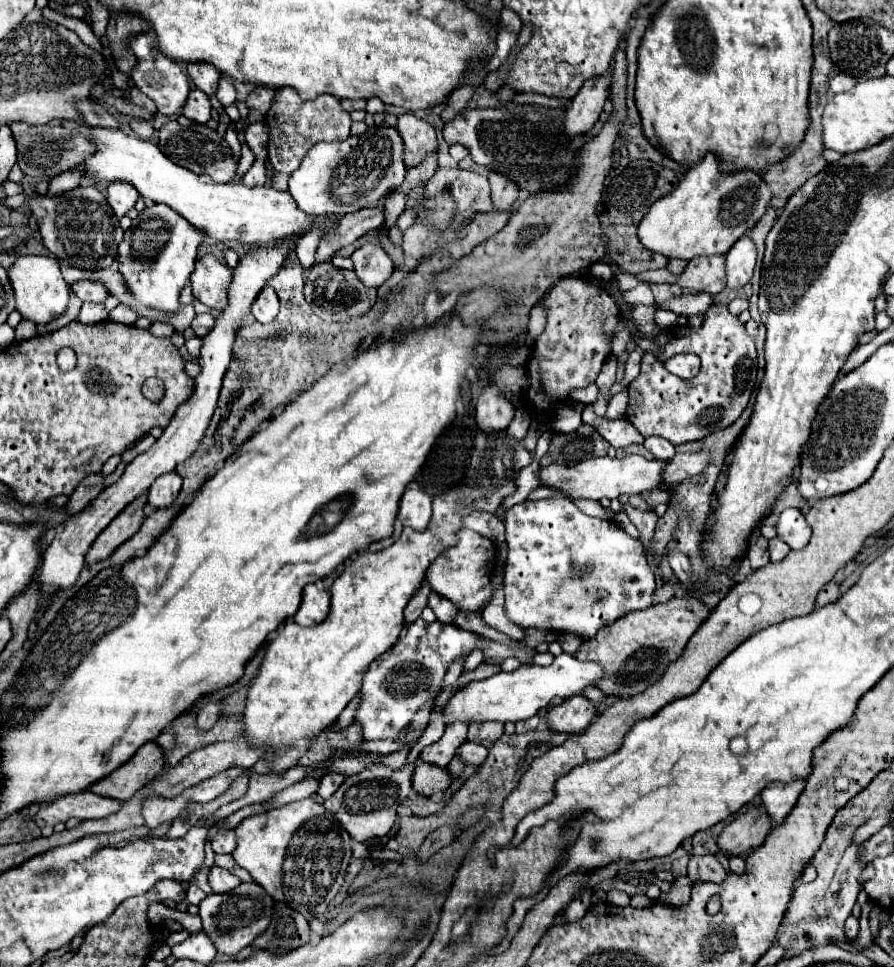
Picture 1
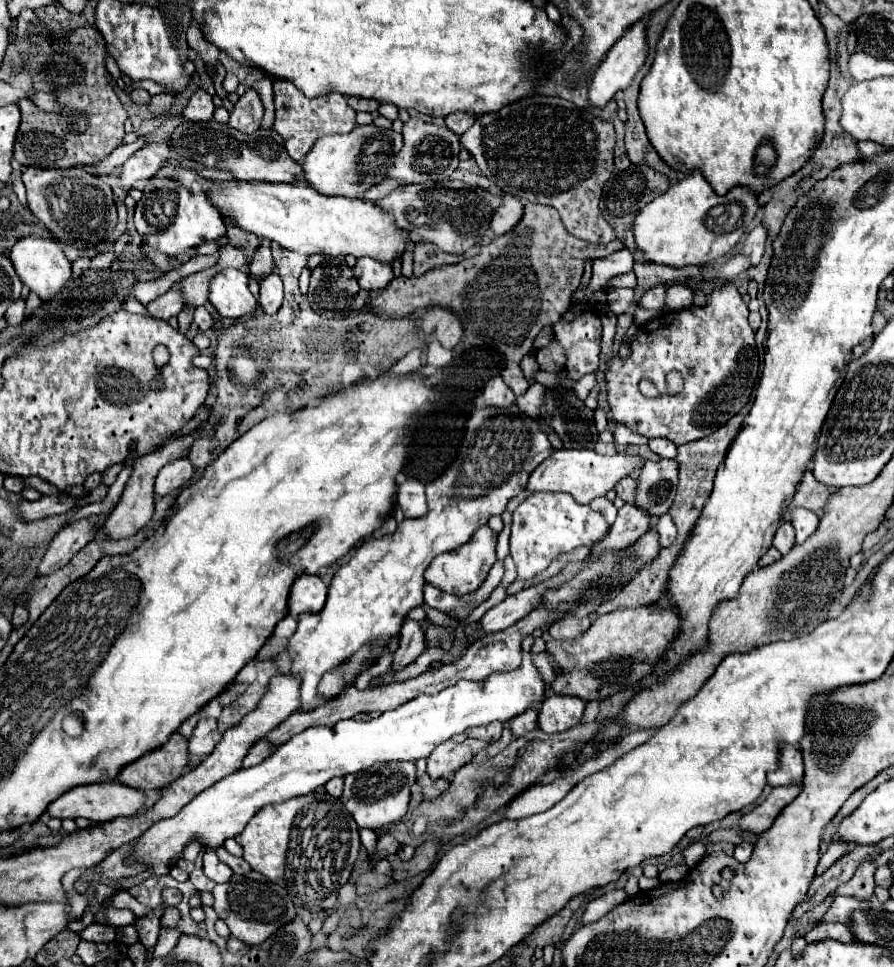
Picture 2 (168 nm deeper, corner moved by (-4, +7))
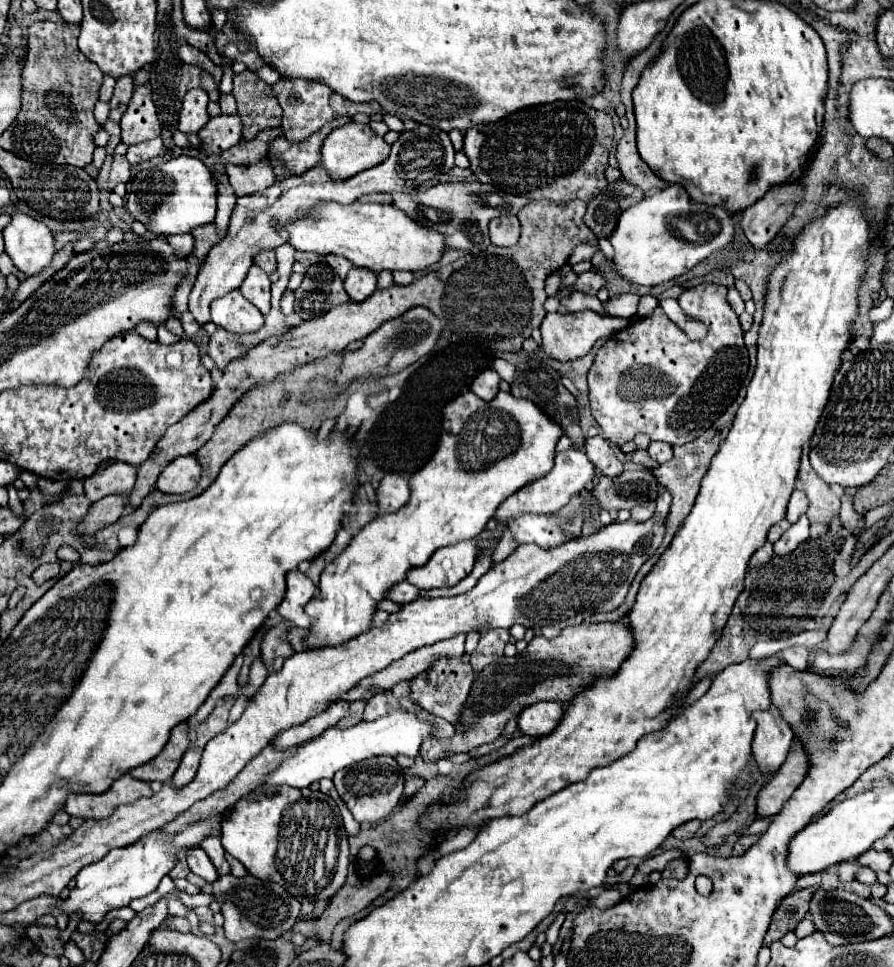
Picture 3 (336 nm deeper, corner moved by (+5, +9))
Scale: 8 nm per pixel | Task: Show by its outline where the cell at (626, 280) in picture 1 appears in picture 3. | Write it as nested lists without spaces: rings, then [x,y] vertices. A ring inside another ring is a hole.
[[[588,271],[588,273],[582,273],[578,275],[578,281],[574,283],[574,289],[576,291],[582,291],[586,295],[592,295],[596,297],[596,293],[606,287],[606,279],[598,273],[598,271]]]

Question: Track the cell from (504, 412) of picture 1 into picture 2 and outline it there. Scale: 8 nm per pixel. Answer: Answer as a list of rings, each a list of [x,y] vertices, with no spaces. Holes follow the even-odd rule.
[[[493,377],[485,383],[483,399],[485,399],[485,405],[491,405],[491,407],[511,407],[515,403],[513,391],[501,377]]]

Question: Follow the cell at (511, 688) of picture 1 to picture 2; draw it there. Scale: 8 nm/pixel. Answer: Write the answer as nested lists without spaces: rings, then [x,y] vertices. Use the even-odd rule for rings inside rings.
[[[525,653],[517,671],[493,673],[481,683],[461,679],[437,695],[419,695],[371,721],[349,719],[335,727],[311,727],[277,747],[263,763],[241,769],[205,789],[175,817],[151,825],[145,835],[135,839],[131,855],[153,875],[167,875],[175,861],[183,857],[183,849],[189,841],[199,841],[205,849],[219,849],[227,839],[237,837],[247,821],[265,805],[307,795],[333,777],[357,773],[373,763],[417,761],[429,757],[439,743],[469,727],[487,725],[491,721],[503,723],[521,715],[531,705],[543,701],[543,691],[545,681],[531,663],[529,653]]]

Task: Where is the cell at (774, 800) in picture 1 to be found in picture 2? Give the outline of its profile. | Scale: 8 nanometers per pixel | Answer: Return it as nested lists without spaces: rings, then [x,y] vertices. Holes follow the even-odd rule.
[[[783,743],[779,747],[779,769],[775,773],[767,775],[769,785],[793,785],[793,781],[803,779],[803,757],[799,747],[791,747],[789,743]]]

